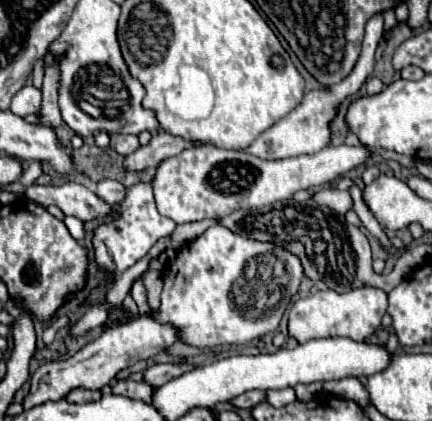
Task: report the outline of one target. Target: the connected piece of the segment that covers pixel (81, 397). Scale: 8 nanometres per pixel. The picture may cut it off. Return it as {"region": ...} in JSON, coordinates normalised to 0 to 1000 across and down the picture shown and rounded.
{"region":[[[169,924],[150,943],[164,957],[201,957],[201,952],[225,952],[234,948],[234,929],[211,929],[211,924]]]}

